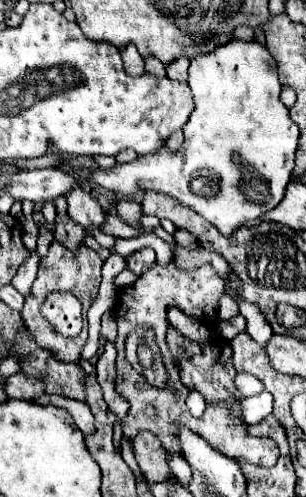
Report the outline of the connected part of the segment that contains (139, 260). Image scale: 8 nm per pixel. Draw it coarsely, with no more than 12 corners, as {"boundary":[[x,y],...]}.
{"boundary":[[143,248],[127,256],[127,270],[137,276],[155,264],[155,252]]}

